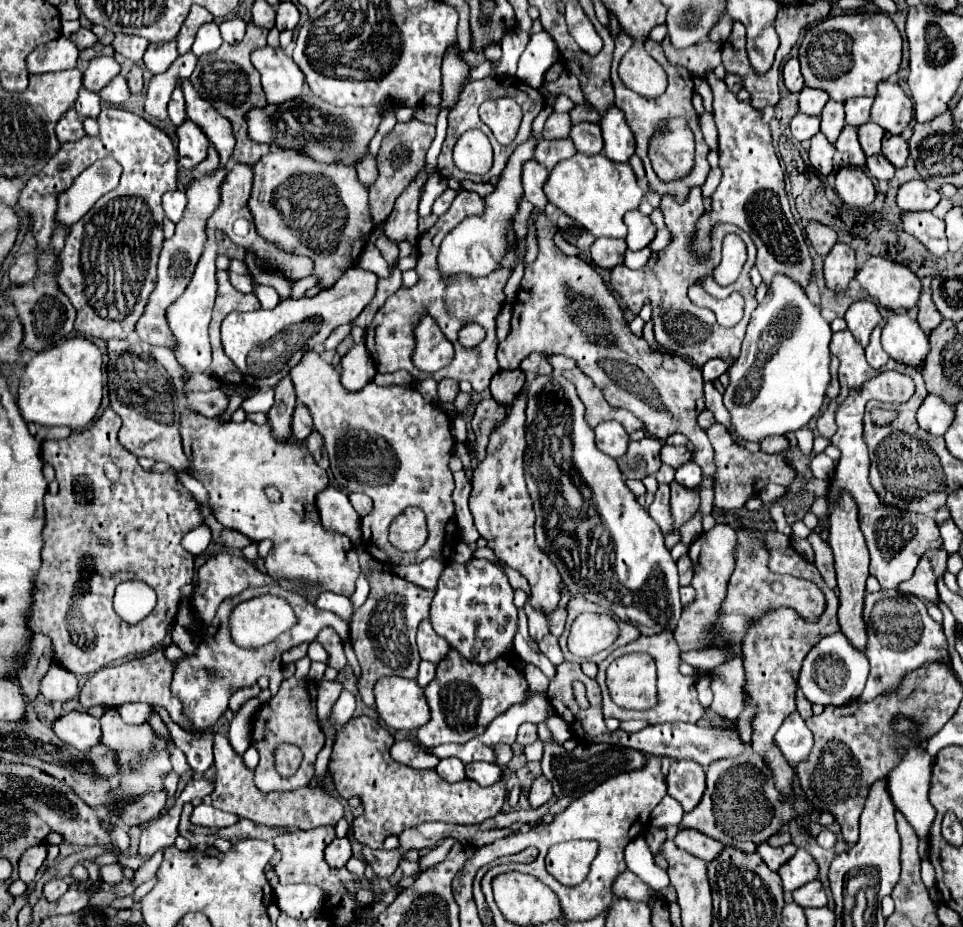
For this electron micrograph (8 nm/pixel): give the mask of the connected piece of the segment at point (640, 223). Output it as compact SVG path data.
M632 210L624 216L624 224L628 226L628 236L626 244L630 250L642 250L646 248L652 238L656 236L656 228L650 222L648 216L644 216L640 210Z

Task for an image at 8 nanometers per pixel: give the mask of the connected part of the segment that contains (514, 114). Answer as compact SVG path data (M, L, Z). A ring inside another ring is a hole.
M513 98L486 100L480 105L479 117L498 138L500 144L510 144L518 132L522 109Z

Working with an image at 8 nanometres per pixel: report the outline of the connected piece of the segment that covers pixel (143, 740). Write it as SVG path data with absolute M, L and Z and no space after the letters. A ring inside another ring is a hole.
M106 710L100 718L102 724L102 744L106 748L112 748L116 752L116 764L120 764L120 772L118 772L118 780L112 782L112 790L110 794L114 796L114 804L106 806L106 818L102 818L102 826L108 834L114 832L114 820L118 818L118 812L130 802L136 800L140 796L144 796L146 792L156 792L160 788L164 788L162 780L164 776L172 770L170 766L170 752L168 746L172 742L170 734L160 736L158 732L152 730L152 726L140 724L140 726L130 726L126 722L122 722L122 718L118 716L118 710Z

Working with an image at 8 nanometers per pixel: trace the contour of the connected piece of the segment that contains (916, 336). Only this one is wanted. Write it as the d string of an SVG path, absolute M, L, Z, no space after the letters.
M892 314L888 318L882 328L882 346L890 358L910 366L920 366L930 350L928 336L908 314Z

